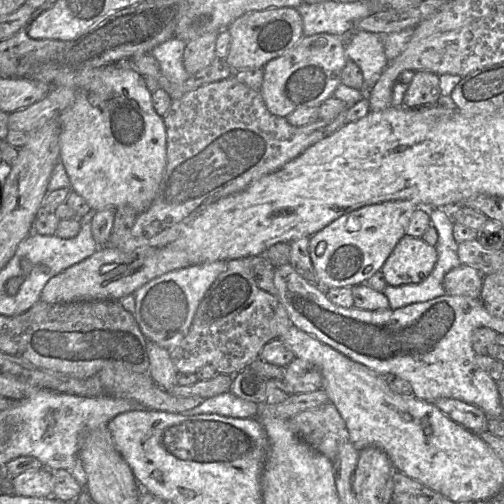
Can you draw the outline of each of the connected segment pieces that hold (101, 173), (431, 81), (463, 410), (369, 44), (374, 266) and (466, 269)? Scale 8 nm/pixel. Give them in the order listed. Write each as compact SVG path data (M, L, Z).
M43 64L31 75L46 83L50 89L59 86L74 90L74 101L59 114L60 161L66 170L71 189L85 199L97 212L130 206L137 214L146 211L154 200L166 167L166 128L157 114L144 77L131 65L108 64L100 67L70 69Z
M417 71L408 85L403 106L417 108L436 104L441 96L439 75L429 71Z
M441 398L434 404L445 415L471 432L479 435L488 431L489 417L479 407L453 398Z
M356 30L351 41L345 46L345 52L347 58L352 59L361 69L368 92L390 62L385 55L381 35Z
M391 200L370 204L342 215L312 235L308 249L319 281L318 286L326 291L333 288L364 284L376 272L381 270L397 243L406 235L406 229L412 214L418 207L416 203L410 200Z
M461 264L450 270L444 277L445 295L467 296L479 299L484 282L482 275L475 268Z

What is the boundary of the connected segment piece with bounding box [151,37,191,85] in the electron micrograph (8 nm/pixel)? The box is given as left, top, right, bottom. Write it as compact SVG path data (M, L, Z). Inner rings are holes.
M174 37L157 45L151 51L158 61L163 75L176 85L183 84L191 76L183 65L185 46L185 41Z

